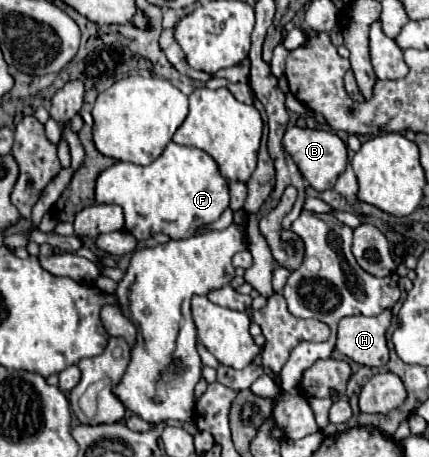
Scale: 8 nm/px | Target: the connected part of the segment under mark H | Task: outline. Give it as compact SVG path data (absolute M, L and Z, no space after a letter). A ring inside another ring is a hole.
M386 309L378 317L344 317L338 325L336 349L352 361L366 367L388 363L386 329L390 327L392 311Z

